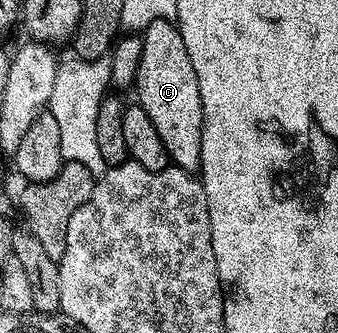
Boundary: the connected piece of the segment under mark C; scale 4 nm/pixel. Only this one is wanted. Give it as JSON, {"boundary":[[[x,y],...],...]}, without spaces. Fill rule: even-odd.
{"boundary":[[[154,20],[150,25],[141,29],[142,53],[140,54],[140,70],[136,81],[137,103],[142,105],[142,109],[152,118],[156,130],[160,133],[160,142],[164,142],[164,150],[170,156],[170,164],[176,168],[183,168],[185,172],[197,173],[202,162],[202,103],[200,102],[200,86],[196,86],[196,70],[192,70],[192,58],[188,58],[188,49],[184,46],[184,38],[180,38],[180,30],[174,20]]]}

